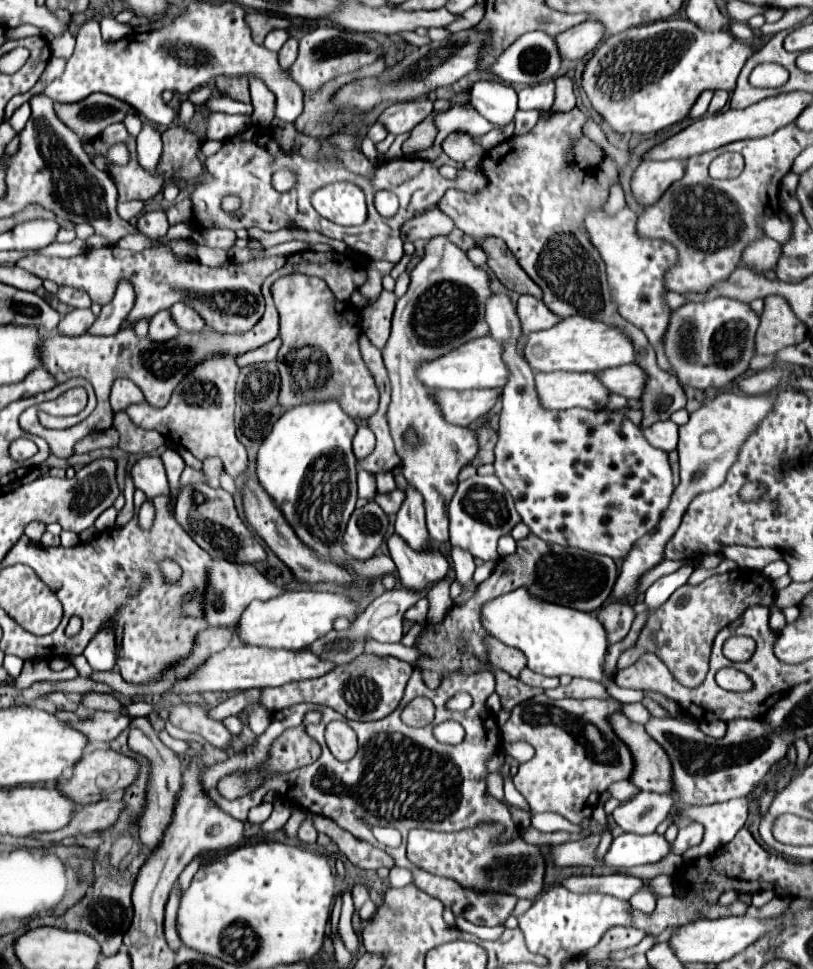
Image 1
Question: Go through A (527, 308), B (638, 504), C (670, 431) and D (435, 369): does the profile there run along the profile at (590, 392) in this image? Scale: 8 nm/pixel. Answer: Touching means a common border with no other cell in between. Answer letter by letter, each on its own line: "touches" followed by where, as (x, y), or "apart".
A: apart
B: touches (560, 409)
C: apart
D: apart

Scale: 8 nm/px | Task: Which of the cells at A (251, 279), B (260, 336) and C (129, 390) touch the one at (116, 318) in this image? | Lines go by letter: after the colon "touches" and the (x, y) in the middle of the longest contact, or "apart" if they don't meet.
A: touches (114, 294)
B: touches (105, 335)
C: apart

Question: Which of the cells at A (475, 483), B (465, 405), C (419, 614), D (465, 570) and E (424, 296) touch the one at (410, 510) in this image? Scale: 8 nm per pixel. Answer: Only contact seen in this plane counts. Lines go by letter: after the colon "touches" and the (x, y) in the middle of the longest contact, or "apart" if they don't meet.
A: apart
B: apart
C: apart
D: apart
E: touches (424, 511)

